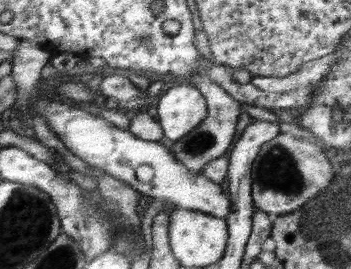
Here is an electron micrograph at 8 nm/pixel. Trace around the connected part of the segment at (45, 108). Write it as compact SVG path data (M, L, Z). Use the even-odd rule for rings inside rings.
M38 96L33 113L34 116L41 115L48 121L48 127L58 136L66 149L72 151L76 157L80 157L88 165L101 169L112 177L128 183L142 196L147 195L155 200L165 199L176 207L187 210L196 209L199 212L207 212L208 215L224 219L232 213L232 200L228 201L228 197L224 195L224 189L200 172L190 171L189 168L183 166L174 157L173 152L168 151L164 145L139 139L132 132L118 129L100 116L63 104L58 101L58 96L49 100ZM140 165L152 167L154 171L152 181L143 183L136 178L136 169Z

